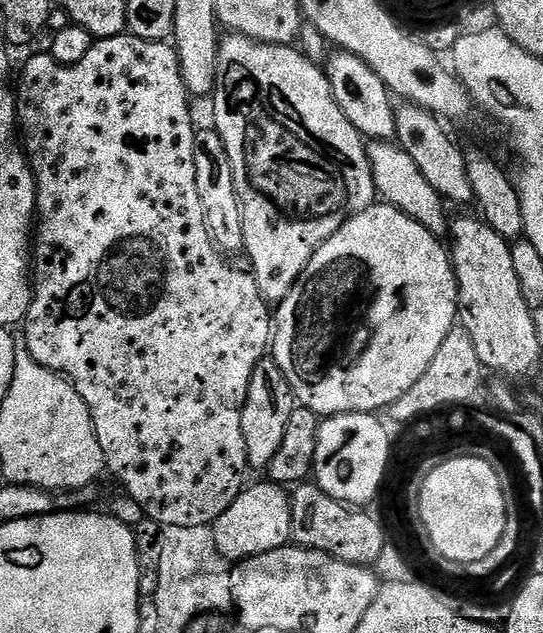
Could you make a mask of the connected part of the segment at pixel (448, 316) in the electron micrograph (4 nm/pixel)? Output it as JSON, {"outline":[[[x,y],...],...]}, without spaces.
{"outline":[[[373,205],[362,213],[352,215],[314,253],[314,257],[306,265],[306,269],[300,274],[300,280],[290,289],[290,293],[278,304],[274,311],[274,330],[270,344],[270,355],[275,360],[278,369],[286,373],[287,383],[297,400],[297,404],[310,409],[317,417],[330,415],[344,415],[350,412],[362,412],[373,414],[378,409],[391,408],[394,401],[402,397],[426,373],[430,361],[438,354],[442,341],[446,341],[446,333],[450,333],[452,327],[457,326],[458,312],[460,309],[460,286],[456,283],[456,271],[452,268],[450,251],[444,247],[437,236],[431,235],[418,221],[406,217],[396,207],[387,205]]]}

